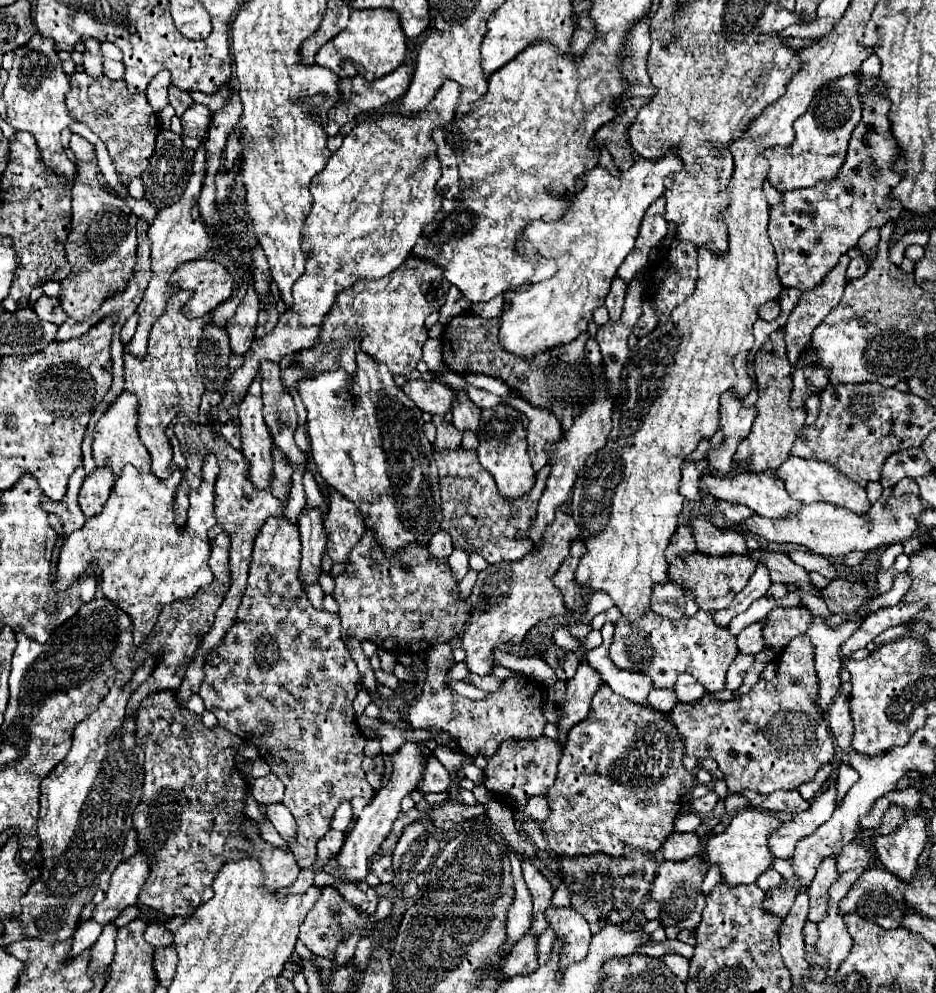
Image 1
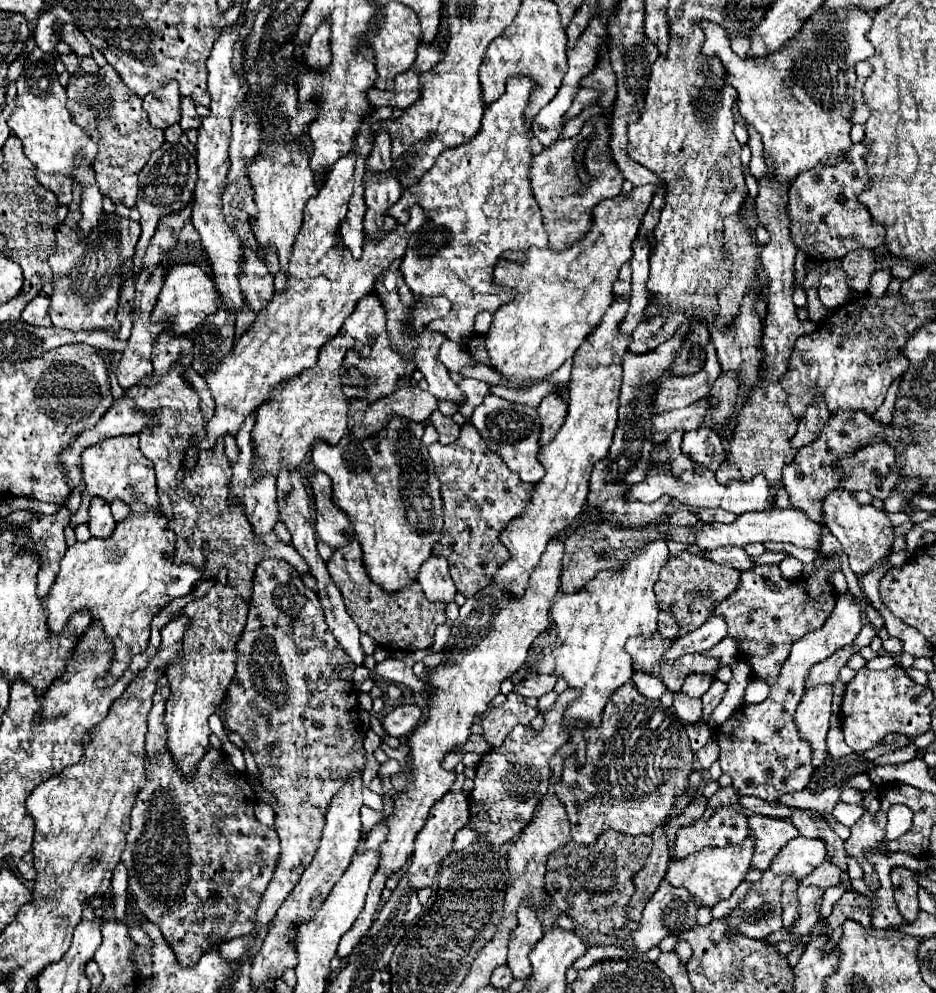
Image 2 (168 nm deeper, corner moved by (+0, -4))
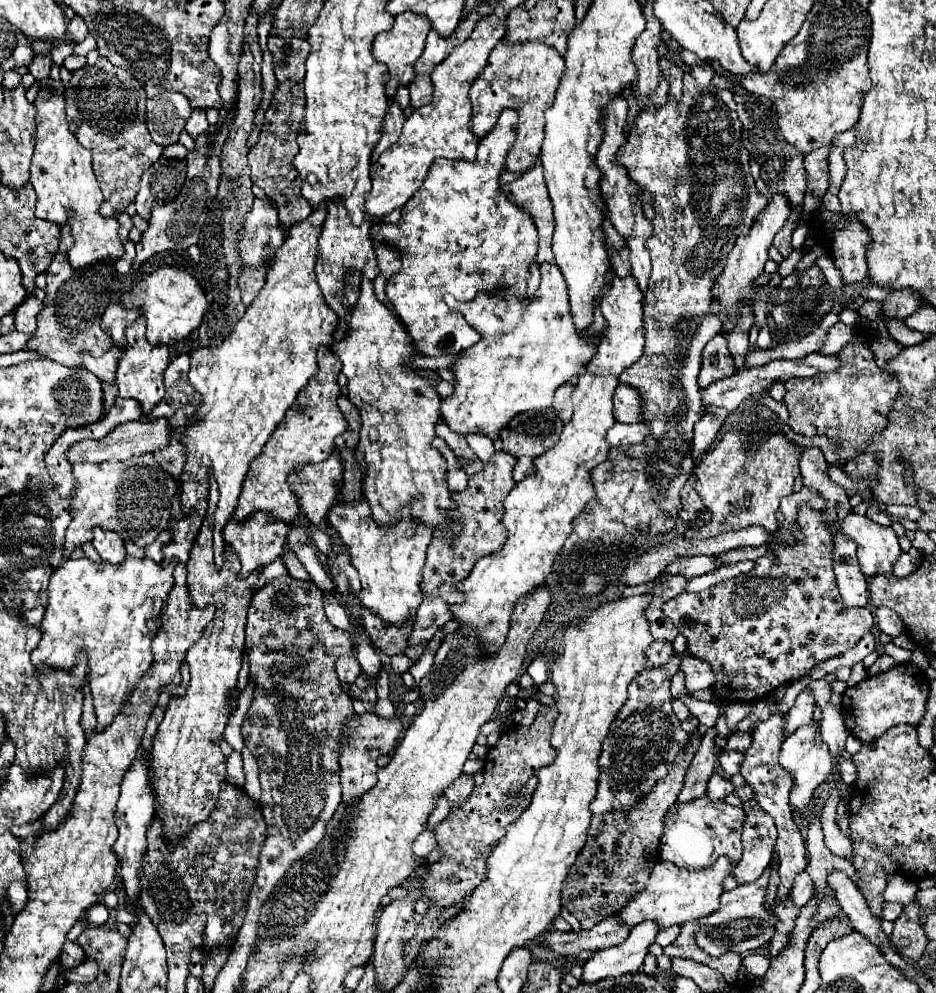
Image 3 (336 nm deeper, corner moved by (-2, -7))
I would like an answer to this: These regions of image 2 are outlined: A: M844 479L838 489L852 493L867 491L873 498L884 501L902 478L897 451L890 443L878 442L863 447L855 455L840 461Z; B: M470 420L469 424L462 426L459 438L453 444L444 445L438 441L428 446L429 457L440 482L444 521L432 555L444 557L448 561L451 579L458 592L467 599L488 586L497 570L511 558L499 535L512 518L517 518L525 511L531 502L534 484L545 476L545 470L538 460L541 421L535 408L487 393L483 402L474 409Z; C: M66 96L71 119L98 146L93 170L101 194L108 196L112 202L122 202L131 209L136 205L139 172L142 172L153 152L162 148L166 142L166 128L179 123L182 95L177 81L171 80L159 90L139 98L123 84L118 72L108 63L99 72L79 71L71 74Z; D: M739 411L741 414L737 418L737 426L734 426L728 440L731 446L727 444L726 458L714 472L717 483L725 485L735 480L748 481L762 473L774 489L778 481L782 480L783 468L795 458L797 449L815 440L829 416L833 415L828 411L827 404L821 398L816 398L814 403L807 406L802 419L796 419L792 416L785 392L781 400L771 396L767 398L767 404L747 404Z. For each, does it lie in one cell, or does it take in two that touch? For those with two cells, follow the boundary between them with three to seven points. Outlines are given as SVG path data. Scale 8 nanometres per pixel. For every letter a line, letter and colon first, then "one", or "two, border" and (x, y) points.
A: one
B: two, border (471, 423), (481, 436), (481, 439), (502, 461), (521, 479), (533, 485)
C: two, border (142, 98), (141, 104), (147, 114), (147, 119), (164, 131)
D: two, border (798, 419), (790, 440), (790, 445), (796, 449)

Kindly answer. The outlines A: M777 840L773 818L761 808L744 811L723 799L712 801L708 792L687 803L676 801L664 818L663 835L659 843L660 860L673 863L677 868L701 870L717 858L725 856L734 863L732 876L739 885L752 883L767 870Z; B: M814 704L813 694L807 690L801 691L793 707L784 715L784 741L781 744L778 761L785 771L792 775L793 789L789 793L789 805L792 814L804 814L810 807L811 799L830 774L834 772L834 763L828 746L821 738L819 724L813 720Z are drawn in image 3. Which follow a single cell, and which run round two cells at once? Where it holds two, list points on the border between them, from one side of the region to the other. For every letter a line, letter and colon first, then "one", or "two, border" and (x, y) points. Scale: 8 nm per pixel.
A: two, border (746, 811), (741, 830), (742, 853), (735, 866)
B: two, border (813, 722), (799, 726), (784, 738)

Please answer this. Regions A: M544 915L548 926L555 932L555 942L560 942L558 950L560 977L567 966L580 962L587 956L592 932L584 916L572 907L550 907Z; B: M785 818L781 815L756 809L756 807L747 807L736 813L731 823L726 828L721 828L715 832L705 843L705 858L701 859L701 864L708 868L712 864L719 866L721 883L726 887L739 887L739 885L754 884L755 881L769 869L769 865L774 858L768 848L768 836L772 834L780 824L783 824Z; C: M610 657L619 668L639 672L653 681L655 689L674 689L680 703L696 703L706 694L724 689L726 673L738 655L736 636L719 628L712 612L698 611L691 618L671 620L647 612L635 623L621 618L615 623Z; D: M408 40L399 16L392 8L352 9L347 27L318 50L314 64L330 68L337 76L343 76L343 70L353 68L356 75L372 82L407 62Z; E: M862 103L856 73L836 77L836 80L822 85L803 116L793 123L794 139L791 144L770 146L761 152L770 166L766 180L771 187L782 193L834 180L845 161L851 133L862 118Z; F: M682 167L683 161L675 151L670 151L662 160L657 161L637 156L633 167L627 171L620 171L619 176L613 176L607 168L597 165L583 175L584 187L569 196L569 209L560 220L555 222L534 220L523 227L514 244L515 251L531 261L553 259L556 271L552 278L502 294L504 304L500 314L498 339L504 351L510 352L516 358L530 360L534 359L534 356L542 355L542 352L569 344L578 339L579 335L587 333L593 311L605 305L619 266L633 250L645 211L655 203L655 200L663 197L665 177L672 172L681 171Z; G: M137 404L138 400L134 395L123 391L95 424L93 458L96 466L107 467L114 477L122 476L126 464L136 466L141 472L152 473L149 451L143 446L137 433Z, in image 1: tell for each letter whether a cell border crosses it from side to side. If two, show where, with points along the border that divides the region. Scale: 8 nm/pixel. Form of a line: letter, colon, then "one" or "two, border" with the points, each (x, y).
A: one
B: one
C: two, border (674, 688), (676, 678), (685, 672), (692, 675), (707, 693)
D: one
E: one
F: one
G: one

